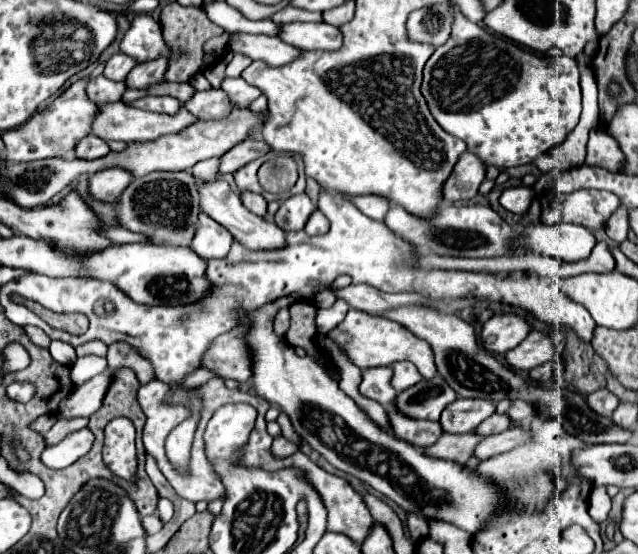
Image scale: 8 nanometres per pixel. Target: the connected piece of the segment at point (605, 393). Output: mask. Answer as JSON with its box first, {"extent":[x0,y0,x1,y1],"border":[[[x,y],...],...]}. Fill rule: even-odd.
{"extent":[588,390,620,416],"border":[[[596,390],[588,396],[588,404],[600,416],[610,416],[614,408],[620,404],[620,400],[614,394],[610,394],[610,390]]]}

